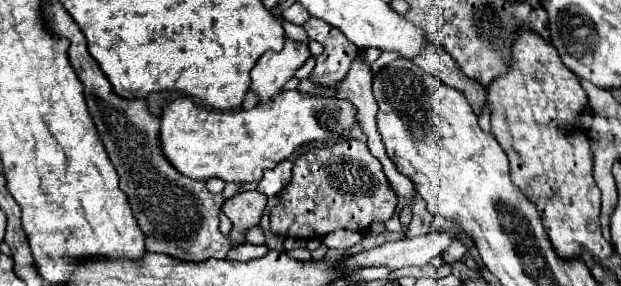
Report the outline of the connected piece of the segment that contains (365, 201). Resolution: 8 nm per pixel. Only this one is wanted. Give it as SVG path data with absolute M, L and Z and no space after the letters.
M341 140L333 146L311 148L293 162L291 184L279 194L279 202L271 210L271 232L291 238L323 238L335 230L363 232L373 222L387 222L399 212L397 194L393 192L379 160L369 152L367 144L361 140Z

